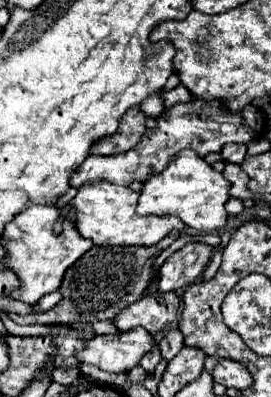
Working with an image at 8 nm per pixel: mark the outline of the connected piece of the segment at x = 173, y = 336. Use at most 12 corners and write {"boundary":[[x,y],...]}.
{"boundary":[[164,331],[158,347],[170,361],[184,347],[182,331]]}

